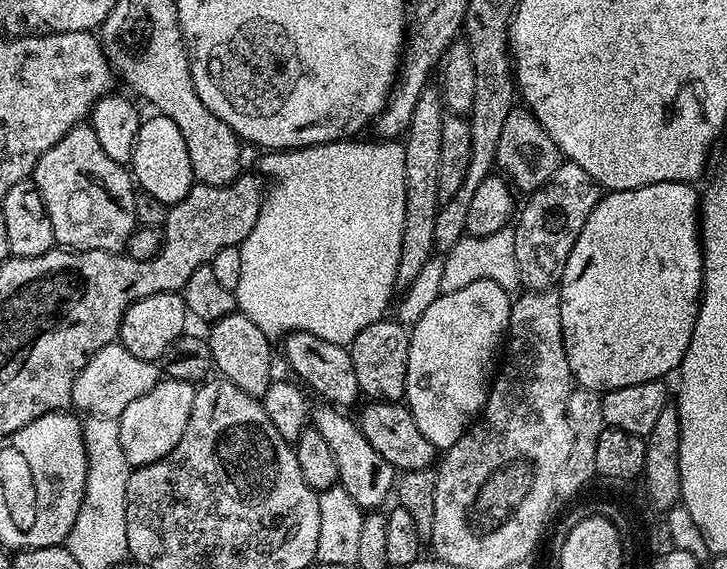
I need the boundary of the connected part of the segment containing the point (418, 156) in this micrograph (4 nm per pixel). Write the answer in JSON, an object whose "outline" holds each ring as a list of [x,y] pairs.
{"outline":[[[432,86],[425,87],[424,93],[414,105],[414,114],[402,143],[406,154],[406,222],[402,230],[402,254],[398,258],[396,287],[403,290],[418,278],[422,266],[434,254],[434,224],[436,212],[442,201],[438,198],[438,150],[442,146],[442,126],[446,119],[446,109],[439,91]]]}

